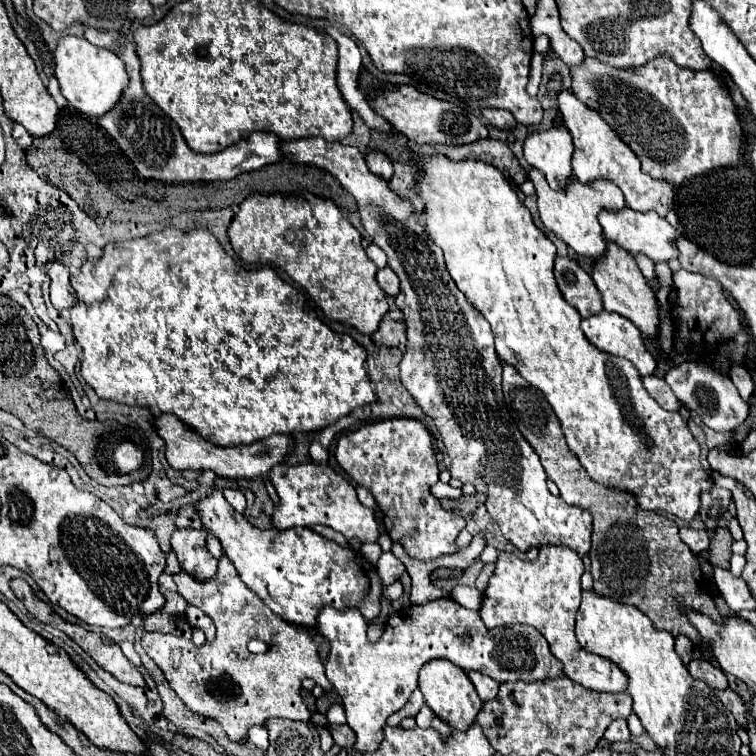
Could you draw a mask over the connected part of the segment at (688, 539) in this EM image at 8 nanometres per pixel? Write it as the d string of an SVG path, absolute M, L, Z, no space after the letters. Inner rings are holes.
M690 526L680 528L680 538L682 538L682 542L684 542L694 554L700 554L700 552L708 550L708 544L710 544L710 538L708 538L708 532L706 532L706 530L694 530L694 528L690 528Z

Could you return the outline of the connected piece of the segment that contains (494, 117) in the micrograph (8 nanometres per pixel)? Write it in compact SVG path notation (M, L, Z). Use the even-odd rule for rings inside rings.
M488 108L488 110L482 110L482 114L484 114L484 118L486 118L492 126L496 126L496 128L512 130L514 124L516 124L514 116L512 116L510 112L506 112L506 110L494 110L494 108Z

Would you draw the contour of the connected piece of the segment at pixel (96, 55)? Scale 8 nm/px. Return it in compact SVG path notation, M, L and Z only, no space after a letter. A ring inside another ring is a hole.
M62 36L56 42L52 56L56 60L54 76L58 78L62 96L68 100L68 104L72 108L76 108L88 116L100 116L106 110L110 110L110 106L114 106L114 102L118 102L122 90L126 88L128 74L124 70L124 62L114 52L110 52L106 48L98 48L98 46L90 44L86 38Z

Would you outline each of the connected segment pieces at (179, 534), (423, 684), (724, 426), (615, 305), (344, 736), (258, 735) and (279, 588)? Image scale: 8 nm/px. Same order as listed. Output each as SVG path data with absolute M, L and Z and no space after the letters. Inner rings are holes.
M180 528L170 538L182 570L196 580L210 580L216 574L216 560L206 548L206 536L206 530Z
M428 662L426 666L422 666L420 670L420 678L418 678L418 688L424 694L426 704L430 706L430 710L444 720L446 724L450 724L454 730L466 730L474 724L476 714L482 708L482 700L478 698L472 682L468 680L464 670L458 670L458 666L450 664L450 662Z
M682 362L680 366L674 366L666 378L668 386L672 388L672 392L676 394L676 398L690 410L694 410L702 422L718 432L726 432L726 430L734 430L736 426L740 426L746 416L748 416L748 404L740 398L736 386L732 384L732 380L728 376L722 376L720 372L698 364L698 362Z
M606 240L606 252L594 262L592 266L592 280L602 296L604 310L616 312L636 324L636 328L646 336L658 334L658 308L656 308L656 296L648 288L646 278L638 270L634 258L622 250L618 244Z
M342 724L342 726L328 726L332 738L334 738L334 744L340 746L340 748L346 748L346 746L352 746L356 742L356 734L350 726Z
M252 726L248 730L248 740L254 742L260 750L268 748L268 730L264 726Z
M220 488L200 498L194 504L194 510L202 526L220 540L224 554L236 566L242 580L282 620L318 630L316 618L324 606L336 610L356 608L366 622L372 622L380 614L382 580L375 566L362 563L357 551L343 548L308 528L258 530L226 502Z

